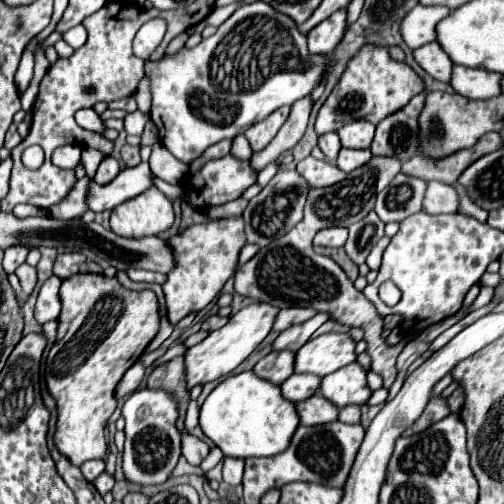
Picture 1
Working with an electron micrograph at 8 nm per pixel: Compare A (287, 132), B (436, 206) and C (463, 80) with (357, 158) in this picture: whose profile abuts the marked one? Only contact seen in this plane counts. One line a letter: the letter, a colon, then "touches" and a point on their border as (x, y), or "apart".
A: apart
B: apart
C: apart

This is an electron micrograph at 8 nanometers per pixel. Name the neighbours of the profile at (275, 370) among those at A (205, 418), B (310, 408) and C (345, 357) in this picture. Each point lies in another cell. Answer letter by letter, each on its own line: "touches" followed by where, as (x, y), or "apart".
A: touches (265, 378)
B: apart
C: touches (293, 362)

